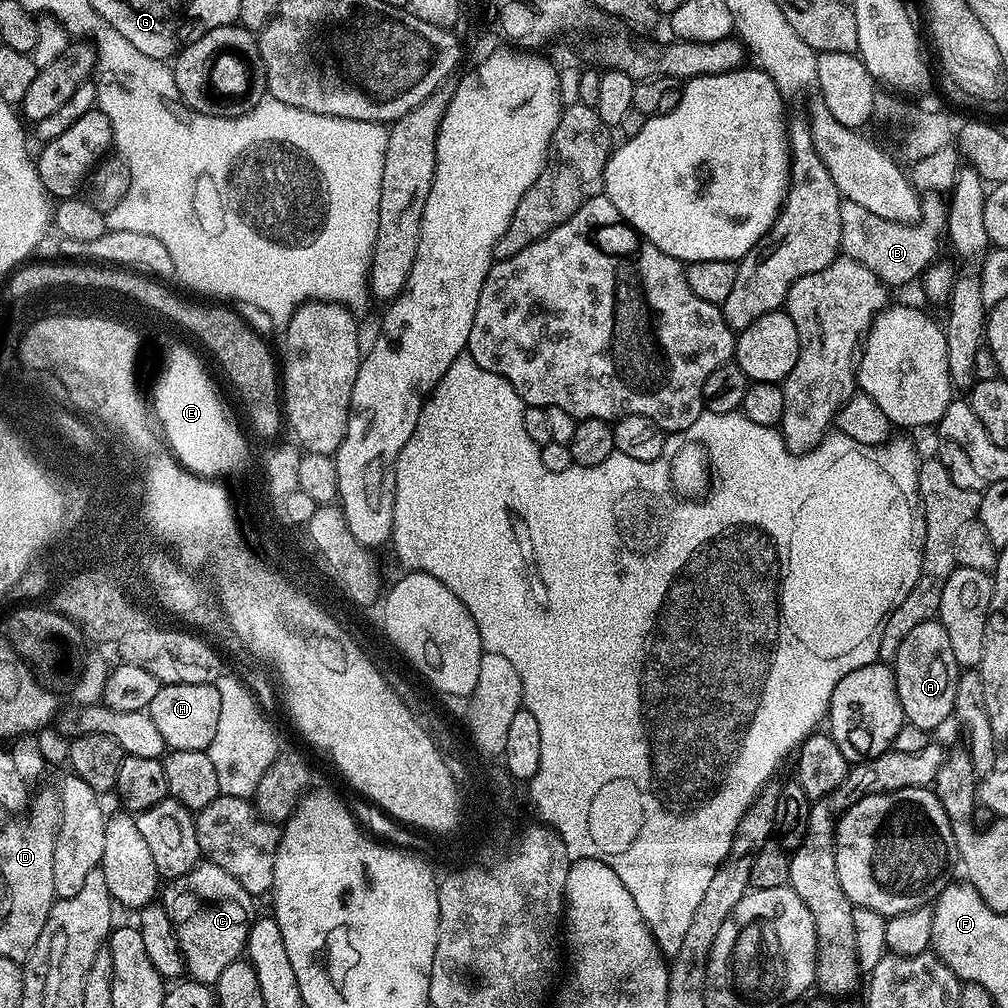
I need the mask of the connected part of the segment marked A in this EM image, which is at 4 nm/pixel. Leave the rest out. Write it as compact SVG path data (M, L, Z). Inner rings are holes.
M939 619L922 622L914 626L910 634L906 634L902 646L898 646L894 671L898 698L902 702L907 723L935 730L944 719L952 716L954 694L962 669L956 663L954 649L950 647L950 638L940 625Z

